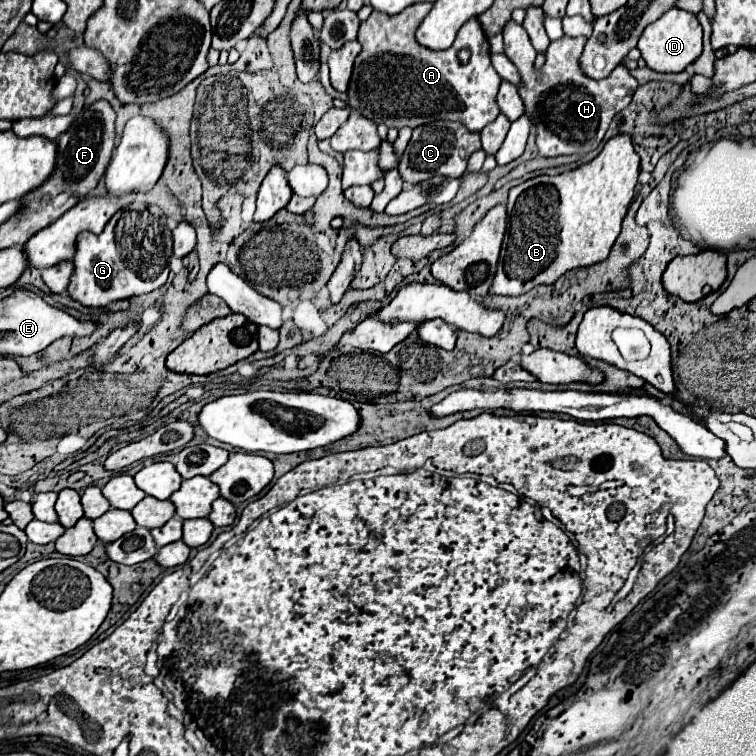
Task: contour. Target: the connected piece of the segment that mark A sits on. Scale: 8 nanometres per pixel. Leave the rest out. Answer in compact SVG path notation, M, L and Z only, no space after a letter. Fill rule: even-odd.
M425 1L409 5L397 15L373 11L371 17L361 23L357 39L363 51L355 59L347 87L347 103L373 123L385 123L395 129L415 129L435 117L461 121L469 131L481 131L499 115L495 97L501 77L491 65L489 41L479 19L473 17L458 31L451 49L423 49L423 45L415 41L415 29L419 29L419 21L423 21L432 7L433 3ZM461 49L471 53L467 63L459 63L457 53Z

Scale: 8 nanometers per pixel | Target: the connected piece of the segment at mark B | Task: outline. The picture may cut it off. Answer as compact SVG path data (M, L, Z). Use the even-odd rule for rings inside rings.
M631 135L611 137L601 153L577 169L559 175L537 175L509 191L509 241L503 269L493 279L491 293L523 295L537 285L555 283L565 271L607 259L641 173Z

